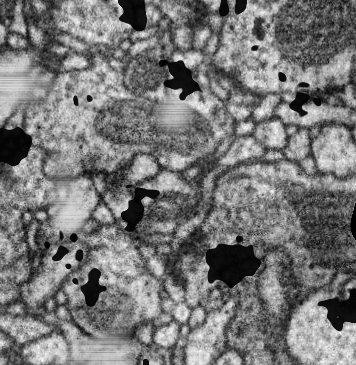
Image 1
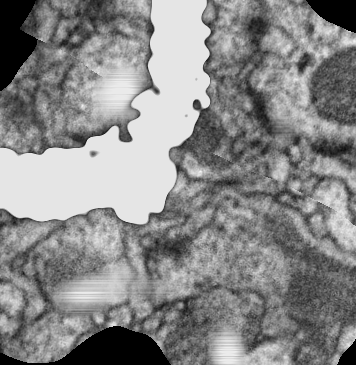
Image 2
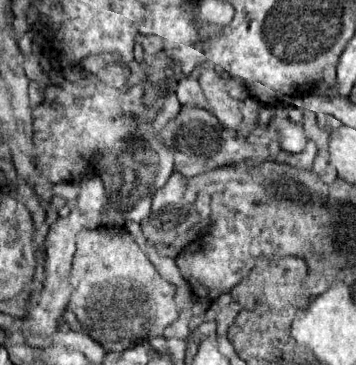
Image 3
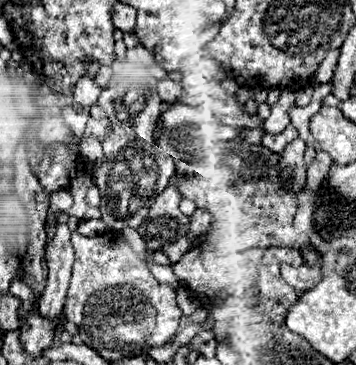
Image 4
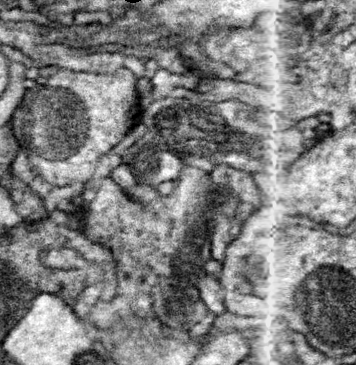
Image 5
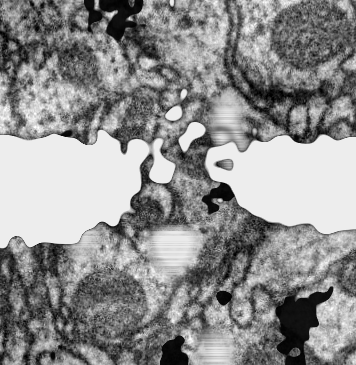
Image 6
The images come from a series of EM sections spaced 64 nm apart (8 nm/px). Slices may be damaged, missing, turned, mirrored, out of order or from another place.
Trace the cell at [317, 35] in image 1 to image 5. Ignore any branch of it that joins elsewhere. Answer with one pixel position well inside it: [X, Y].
[342, 292]

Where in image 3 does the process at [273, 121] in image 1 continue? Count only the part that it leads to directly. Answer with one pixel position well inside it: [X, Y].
[292, 135]

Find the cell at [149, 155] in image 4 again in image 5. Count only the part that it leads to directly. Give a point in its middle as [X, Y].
[235, 136]

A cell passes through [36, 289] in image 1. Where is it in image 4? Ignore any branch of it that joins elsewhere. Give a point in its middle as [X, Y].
[37, 334]

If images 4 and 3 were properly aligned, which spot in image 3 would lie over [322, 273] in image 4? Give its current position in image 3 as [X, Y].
[326, 281]

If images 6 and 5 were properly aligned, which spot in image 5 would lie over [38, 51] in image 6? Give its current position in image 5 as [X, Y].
[304, 32]

